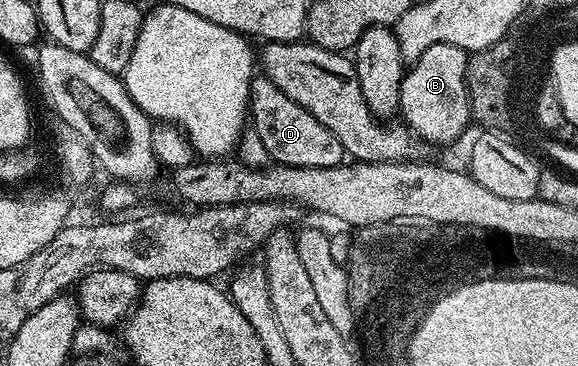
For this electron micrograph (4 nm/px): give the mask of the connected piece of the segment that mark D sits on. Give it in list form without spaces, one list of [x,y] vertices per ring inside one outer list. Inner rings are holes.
[[[260,74],[250,85],[250,124],[256,127],[254,136],[261,140],[263,151],[273,156],[277,165],[290,167],[334,167],[345,159],[342,142],[314,118],[298,102],[274,87],[267,76]]]

